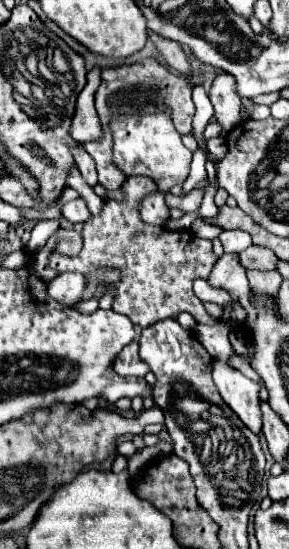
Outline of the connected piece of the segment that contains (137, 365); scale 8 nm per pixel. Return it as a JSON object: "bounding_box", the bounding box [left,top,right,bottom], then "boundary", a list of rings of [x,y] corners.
{"bounding_box":[114,341,150,377],"boundary":[[[132,341],[130,345],[126,345],[118,353],[118,357],[114,361],[114,371],[122,377],[132,377],[132,375],[134,377],[144,377],[150,371],[138,355],[138,341]]]}

